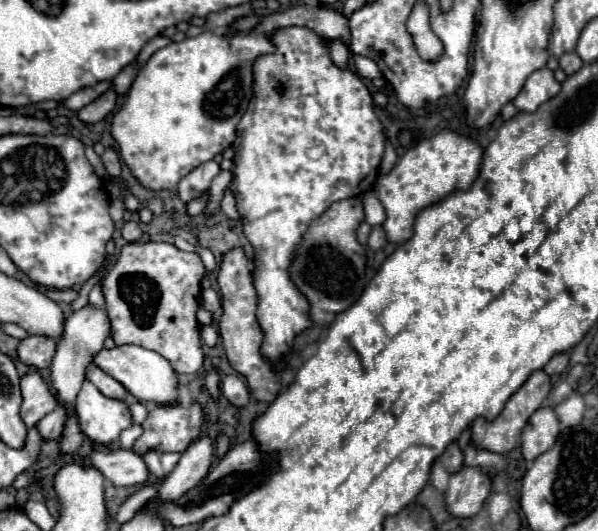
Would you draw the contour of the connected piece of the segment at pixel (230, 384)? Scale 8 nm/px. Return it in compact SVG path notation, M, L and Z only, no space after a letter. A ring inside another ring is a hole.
M224 375L220 381L220 393L234 405L234 407L244 407L250 399L248 387L242 377L238 375Z

